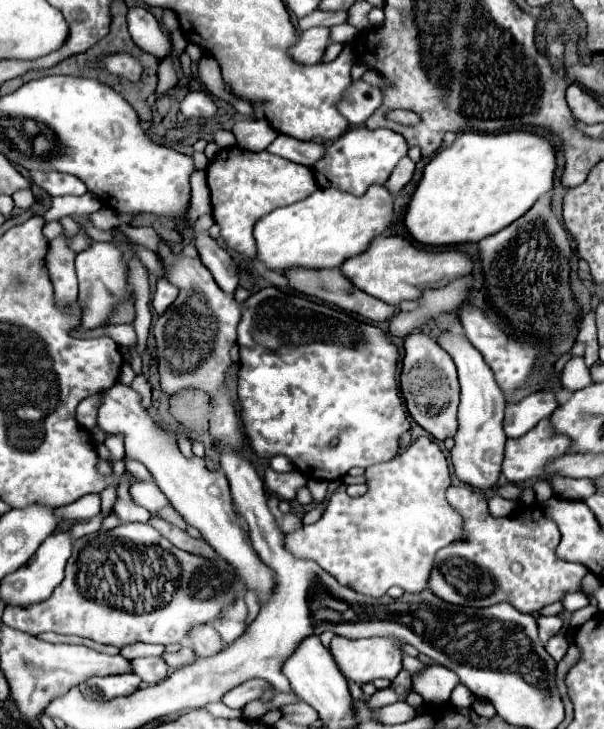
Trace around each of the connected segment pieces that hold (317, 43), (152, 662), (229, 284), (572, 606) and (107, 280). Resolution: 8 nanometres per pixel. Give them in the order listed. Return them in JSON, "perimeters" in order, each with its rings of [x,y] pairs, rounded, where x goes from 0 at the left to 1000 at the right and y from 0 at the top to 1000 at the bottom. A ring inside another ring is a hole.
{"perimeters":[[[[517,37],[497,48],[493,59],[480,67],[480,75],[493,86],[517,89],[517,86],[533,84],[543,59],[546,59],[546,40],[543,37]]],[[[238,901],[215,907],[219,923],[225,923],[242,940],[265,937],[278,926],[278,912],[265,901]]],[[[325,322],[325,333],[328,347],[331,347],[331,358],[341,364],[341,369],[348,369],[351,380],[358,383],[358,388],[374,399],[374,402],[387,402],[397,385],[394,377],[394,366],[384,358],[384,353],[361,339],[361,333],[344,322]]],[[[960,811],[957,813],[944,813],[944,816],[937,813],[927,827],[934,830],[937,838],[957,838],[957,835],[964,835],[964,833],[974,830],[974,819],[967,813],[960,813]]],[[[152,331],[146,342],[129,347],[126,374],[129,374],[129,388],[132,388],[129,410],[139,418],[136,446],[142,451],[156,451],[156,449],[172,446],[175,438],[182,435],[182,427],[189,424],[189,418],[219,402],[215,391],[209,388],[209,361],[202,358],[199,342],[192,342],[185,333]]]]}

